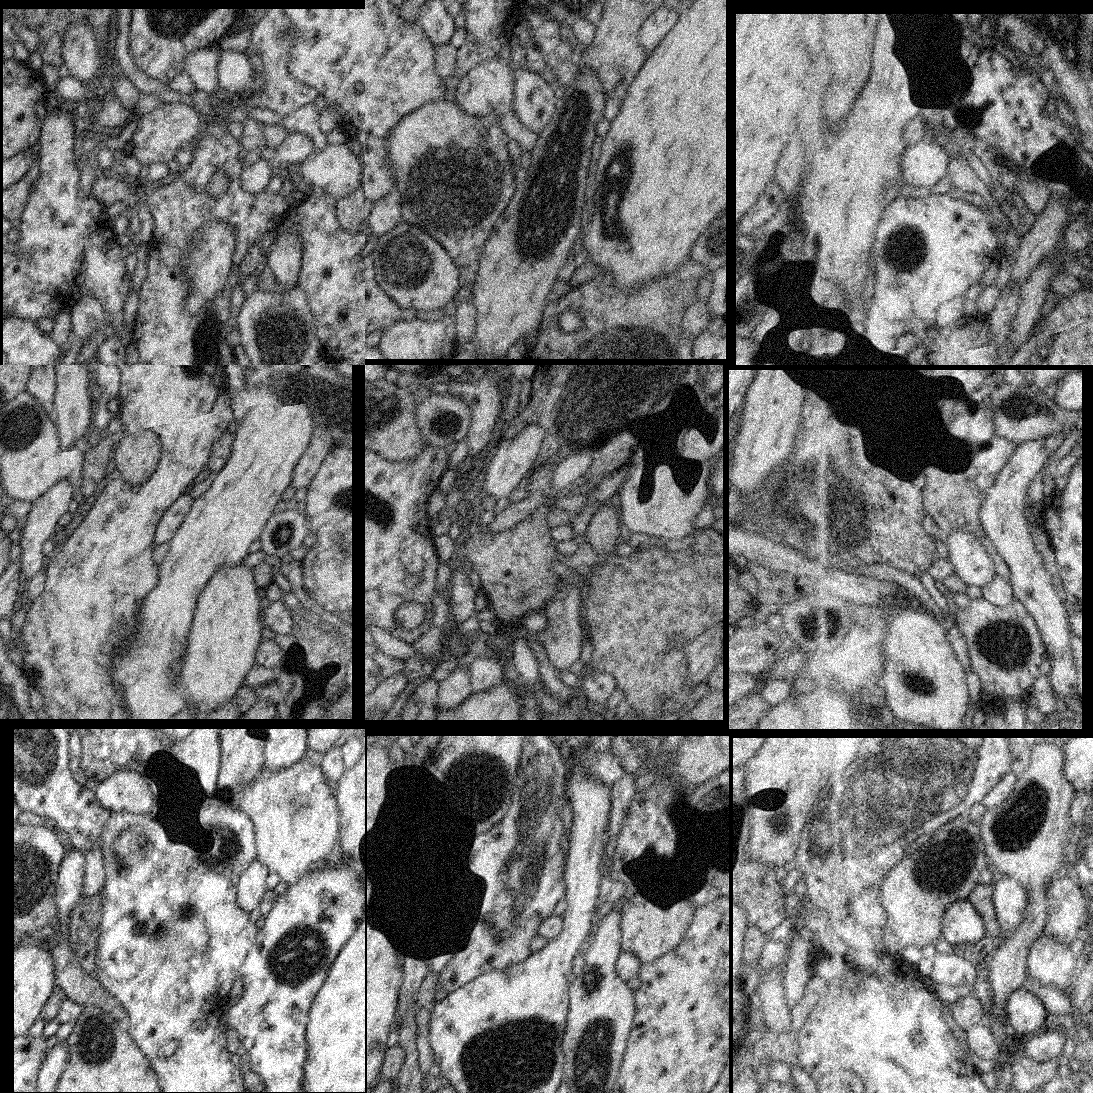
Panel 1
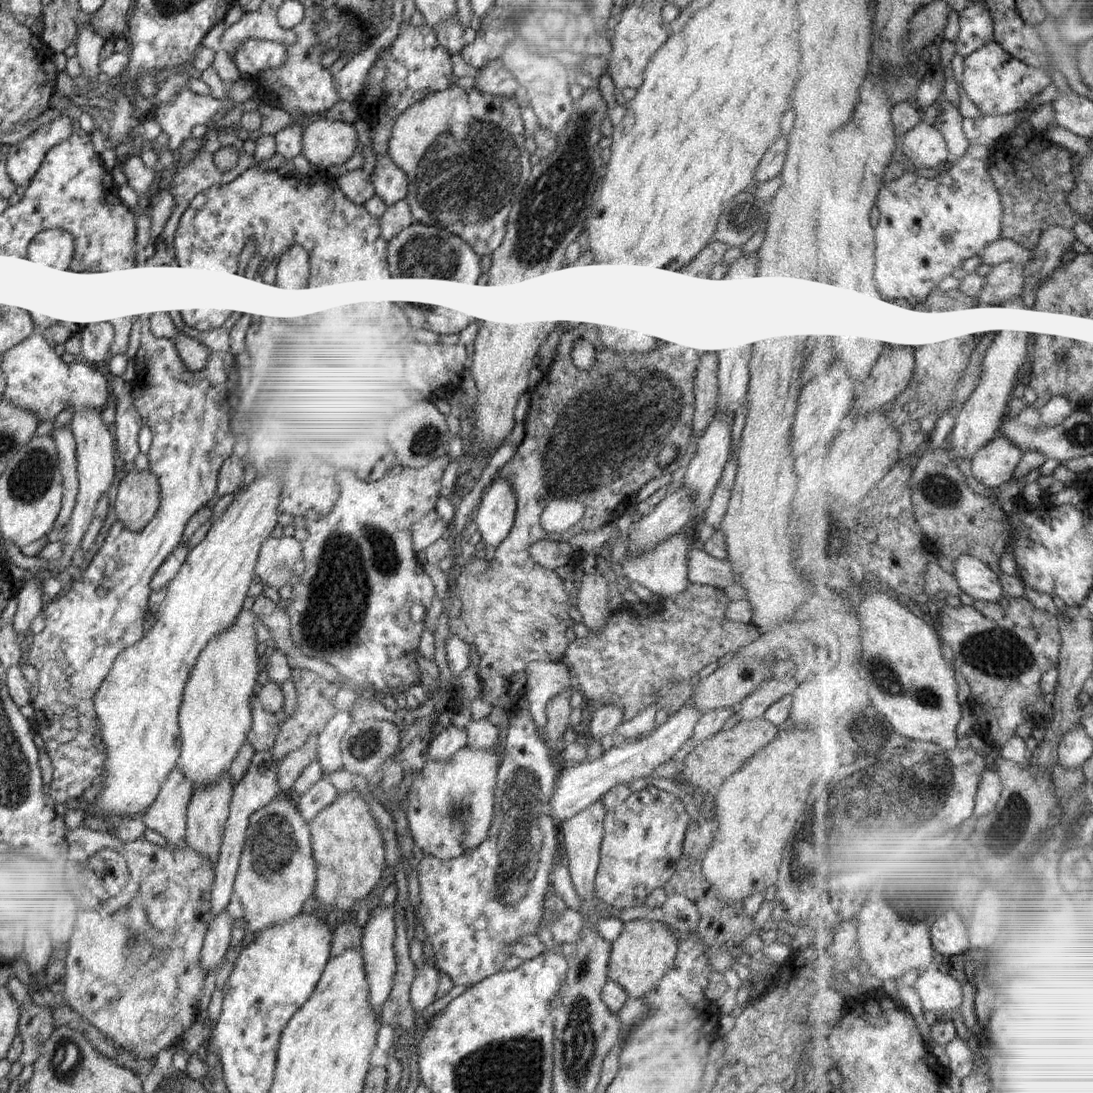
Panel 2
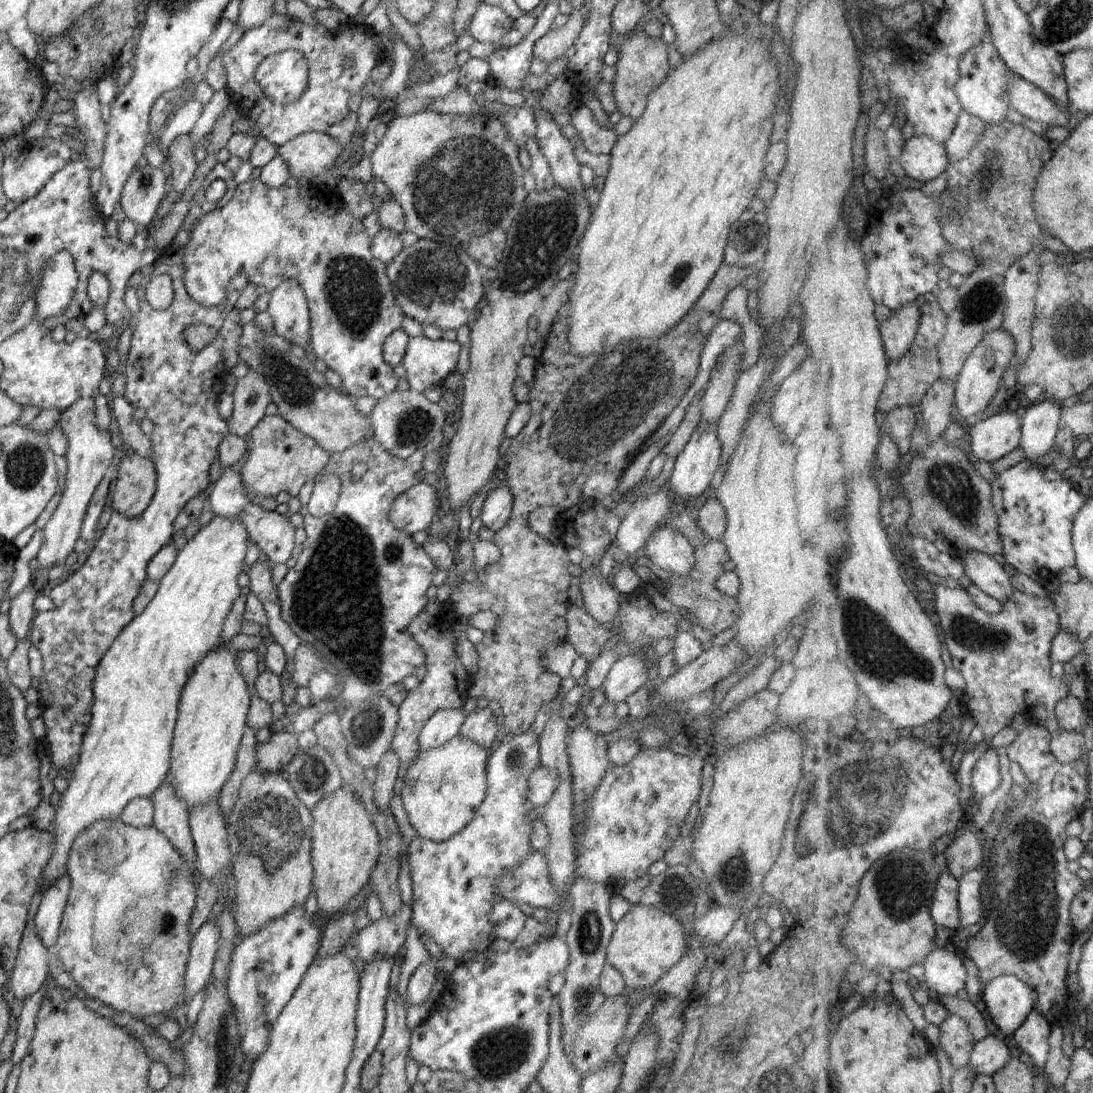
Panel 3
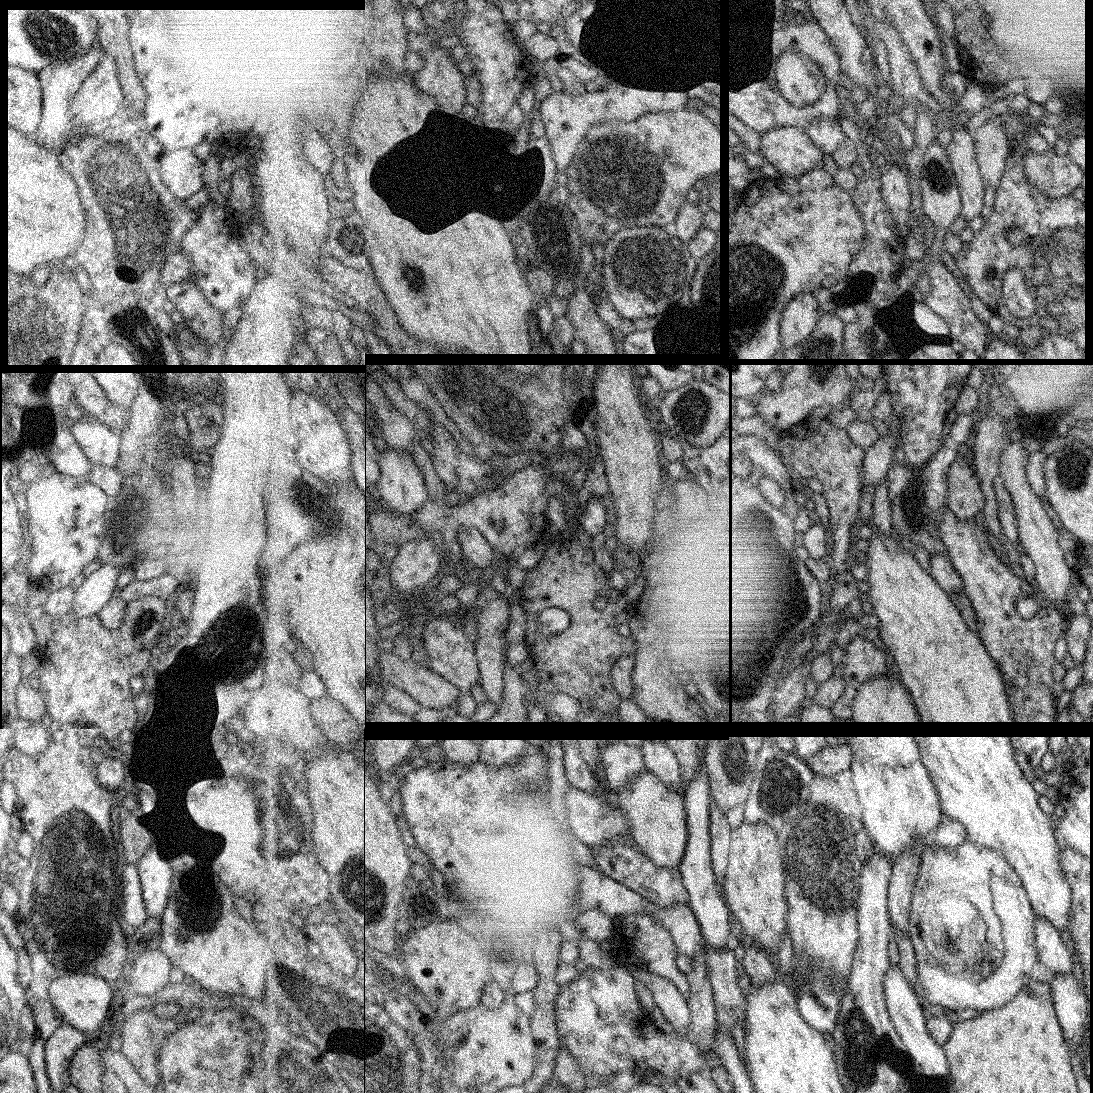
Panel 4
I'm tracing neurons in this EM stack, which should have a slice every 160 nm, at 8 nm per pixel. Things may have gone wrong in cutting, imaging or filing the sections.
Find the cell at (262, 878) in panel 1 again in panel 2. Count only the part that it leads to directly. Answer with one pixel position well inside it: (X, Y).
(218, 939)

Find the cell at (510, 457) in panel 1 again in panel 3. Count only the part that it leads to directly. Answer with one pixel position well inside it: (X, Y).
(498, 505)

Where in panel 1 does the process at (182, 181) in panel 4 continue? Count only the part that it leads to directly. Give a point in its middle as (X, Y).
(925, 165)

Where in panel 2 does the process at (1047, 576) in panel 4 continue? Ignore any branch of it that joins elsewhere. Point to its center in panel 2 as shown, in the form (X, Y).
(95, 447)

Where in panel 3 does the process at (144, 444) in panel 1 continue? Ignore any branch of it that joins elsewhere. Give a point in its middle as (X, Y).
(136, 477)

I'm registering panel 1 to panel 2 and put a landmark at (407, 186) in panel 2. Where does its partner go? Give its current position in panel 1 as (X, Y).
(393, 195)

